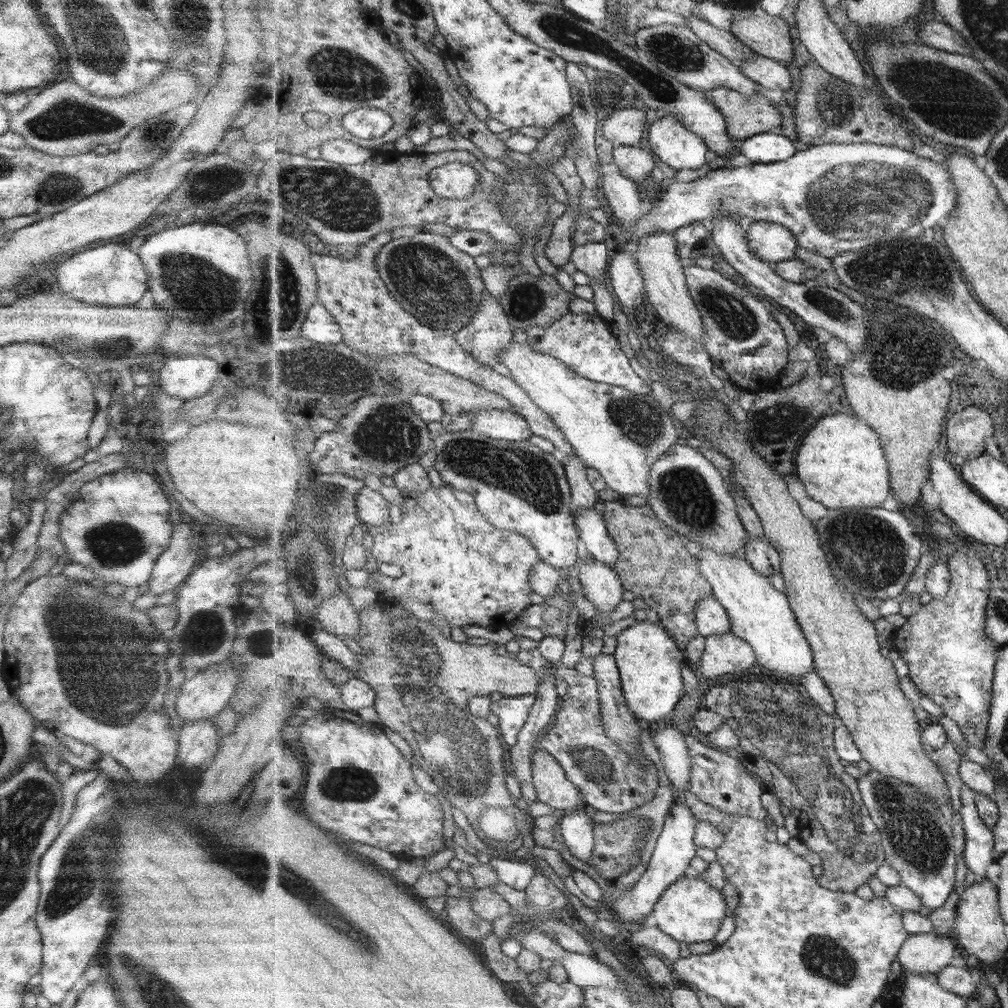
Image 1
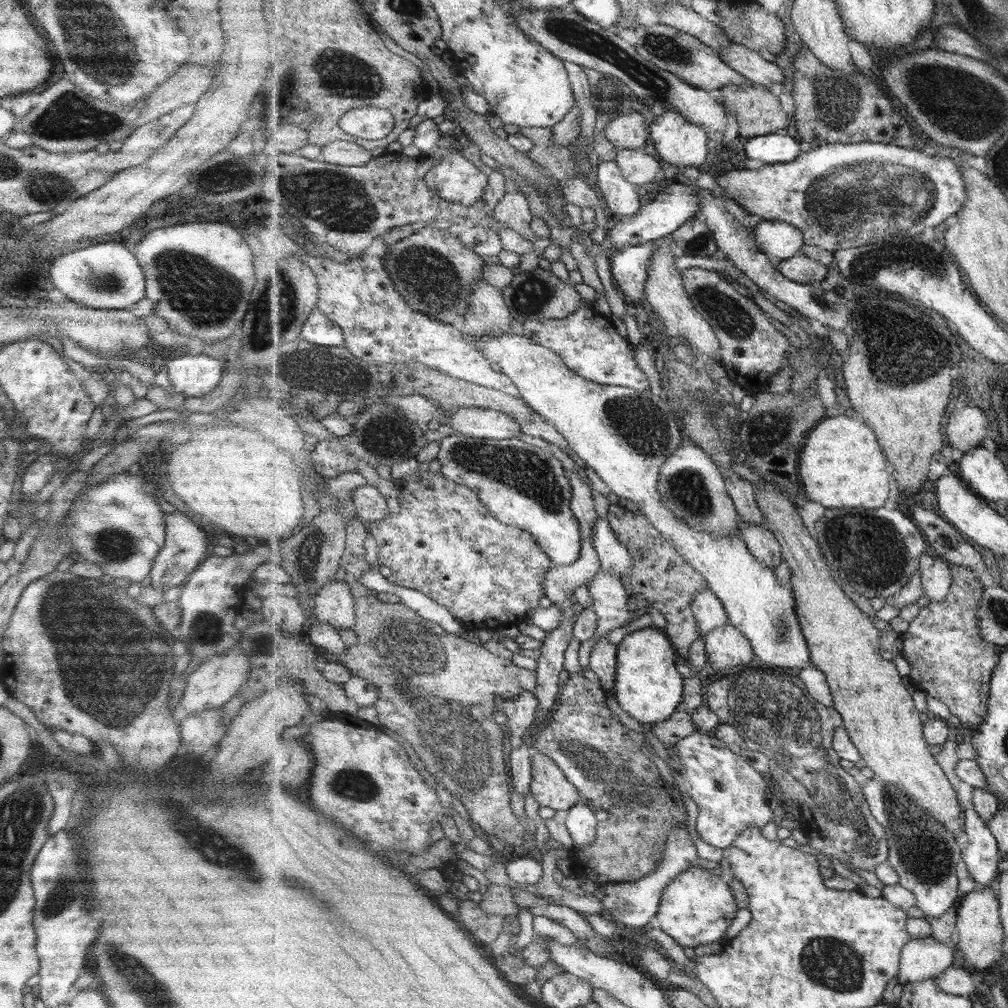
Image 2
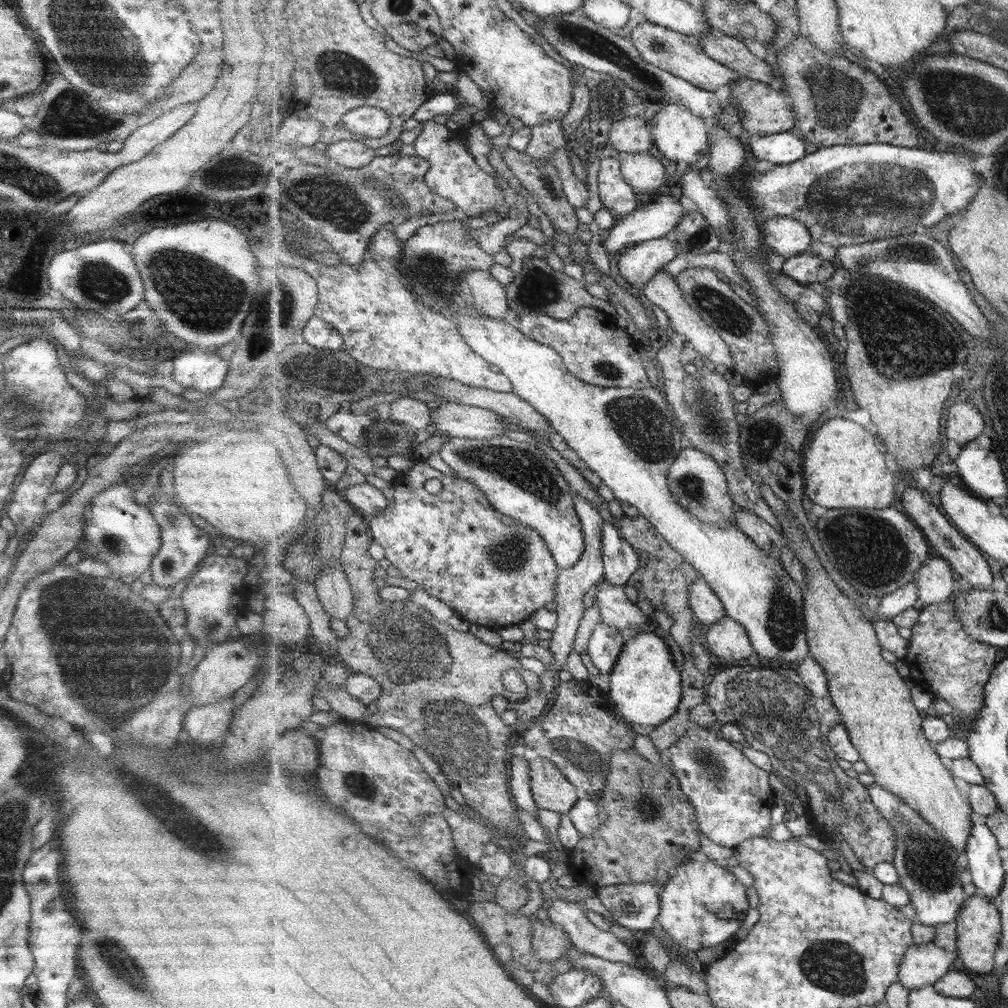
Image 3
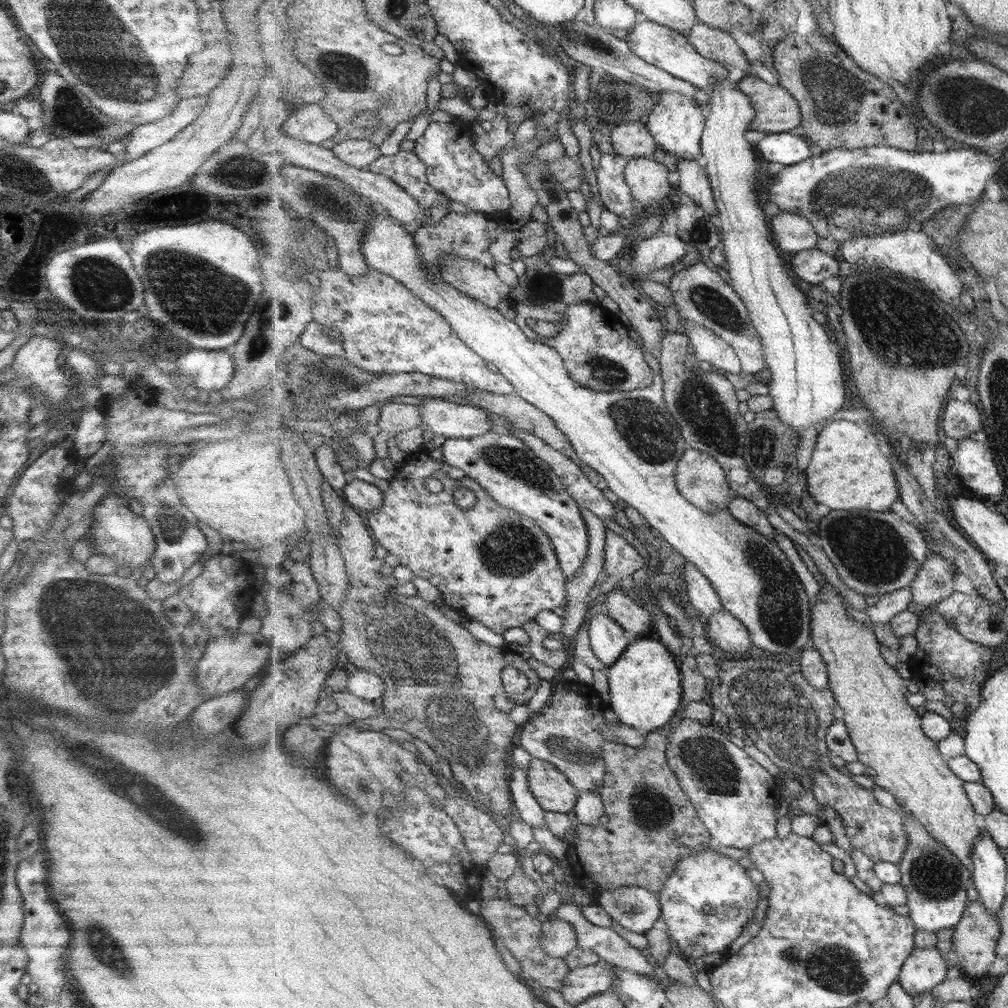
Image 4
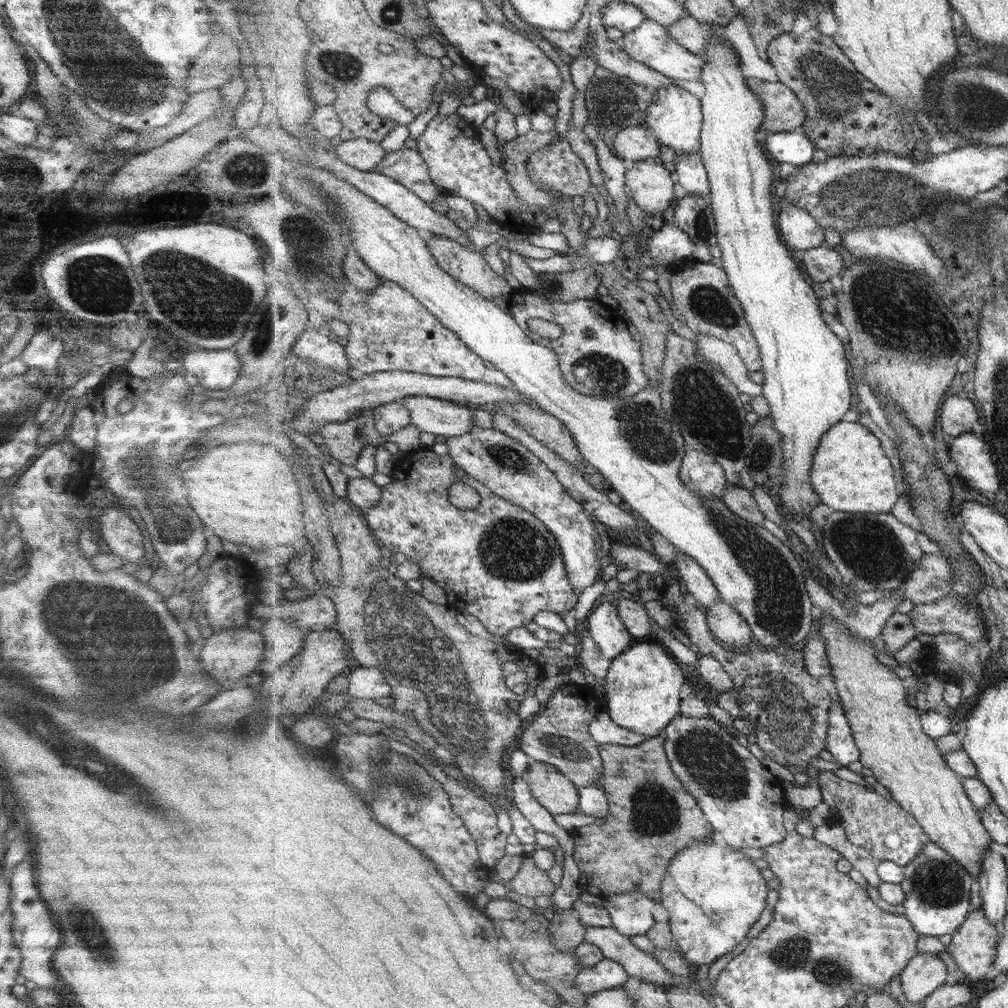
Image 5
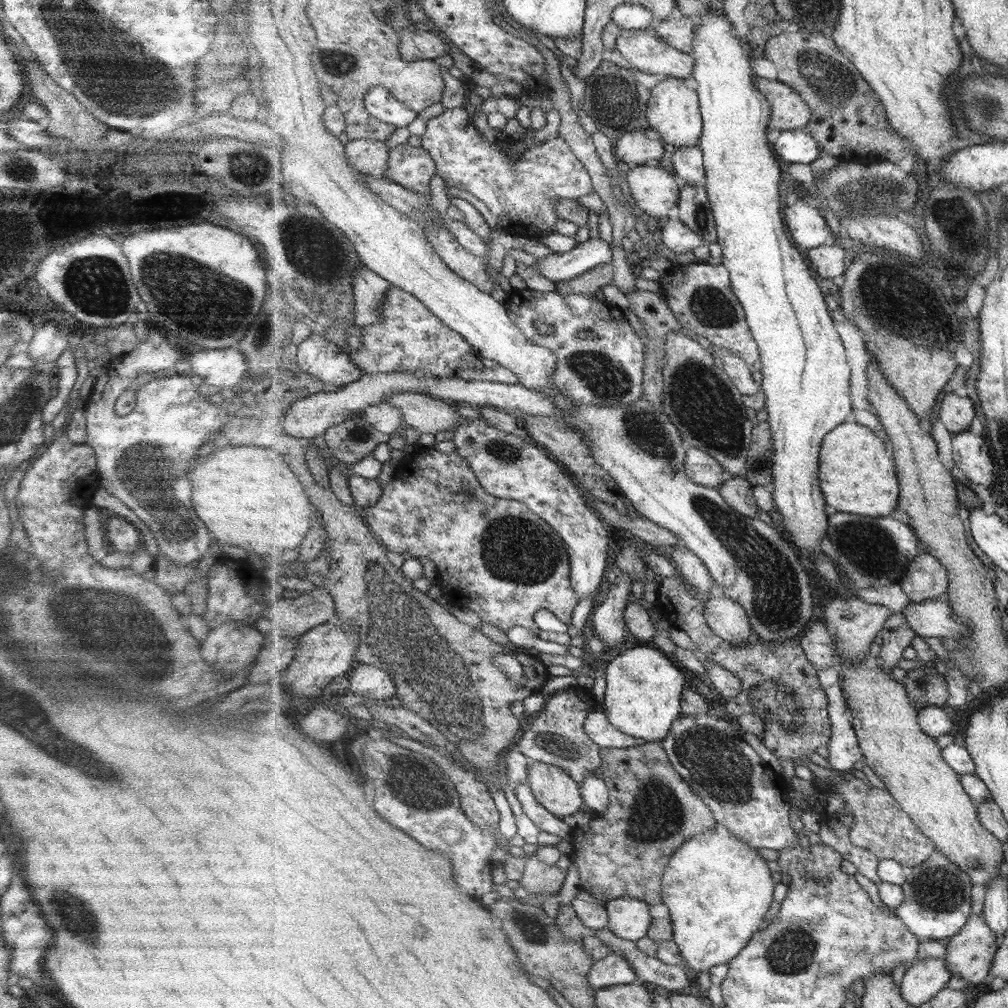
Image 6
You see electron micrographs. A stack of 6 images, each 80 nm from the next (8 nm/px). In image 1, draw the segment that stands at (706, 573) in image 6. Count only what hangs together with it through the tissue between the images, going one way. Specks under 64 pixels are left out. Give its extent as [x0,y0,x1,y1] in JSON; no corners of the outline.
[695,596,732,636]

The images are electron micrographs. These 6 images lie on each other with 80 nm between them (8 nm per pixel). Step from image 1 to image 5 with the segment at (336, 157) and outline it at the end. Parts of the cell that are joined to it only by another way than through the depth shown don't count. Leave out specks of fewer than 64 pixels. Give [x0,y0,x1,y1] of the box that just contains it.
[336,139,387,172]

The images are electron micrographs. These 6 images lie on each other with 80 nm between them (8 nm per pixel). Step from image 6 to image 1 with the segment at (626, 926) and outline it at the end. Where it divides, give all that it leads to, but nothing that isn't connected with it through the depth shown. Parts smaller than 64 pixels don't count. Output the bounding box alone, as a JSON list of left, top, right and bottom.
[603,799,698,923]

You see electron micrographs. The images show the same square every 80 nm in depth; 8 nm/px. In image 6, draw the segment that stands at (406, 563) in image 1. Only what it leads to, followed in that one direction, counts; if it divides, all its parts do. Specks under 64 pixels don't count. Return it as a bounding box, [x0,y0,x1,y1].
[365,446,581,636]

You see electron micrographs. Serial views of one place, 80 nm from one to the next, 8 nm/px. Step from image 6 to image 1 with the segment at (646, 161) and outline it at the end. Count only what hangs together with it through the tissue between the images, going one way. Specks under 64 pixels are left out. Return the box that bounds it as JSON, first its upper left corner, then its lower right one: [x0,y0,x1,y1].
[602,108,647,145]

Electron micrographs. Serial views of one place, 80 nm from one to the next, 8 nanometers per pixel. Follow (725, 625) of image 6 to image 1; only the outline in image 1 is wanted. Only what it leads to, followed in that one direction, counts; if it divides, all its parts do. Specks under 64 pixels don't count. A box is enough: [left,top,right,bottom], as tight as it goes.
[699,632,758,679]

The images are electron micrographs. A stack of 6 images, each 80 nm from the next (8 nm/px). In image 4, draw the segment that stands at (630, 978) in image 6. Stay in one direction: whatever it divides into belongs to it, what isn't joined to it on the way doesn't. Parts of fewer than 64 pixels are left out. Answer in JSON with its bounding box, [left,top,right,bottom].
[560,960,615,1007]

